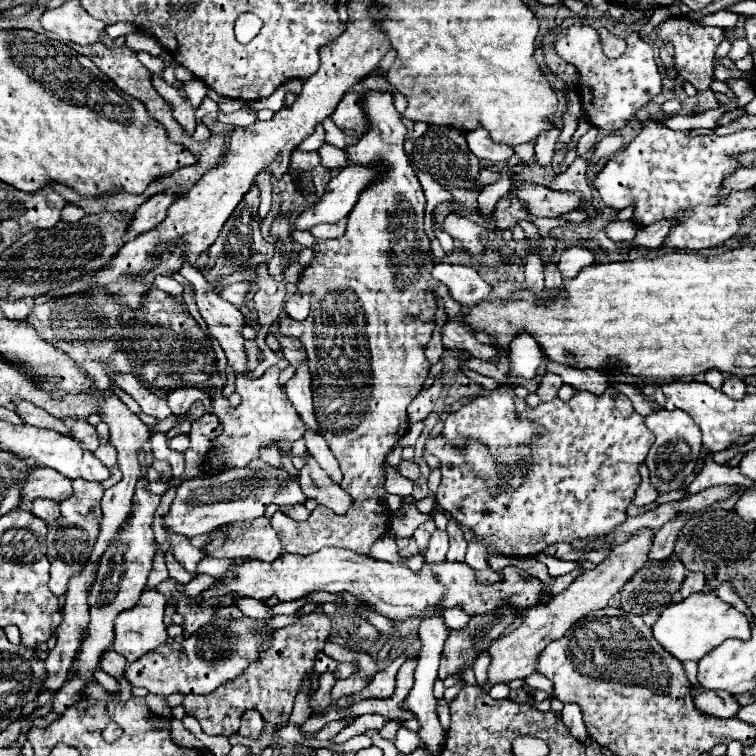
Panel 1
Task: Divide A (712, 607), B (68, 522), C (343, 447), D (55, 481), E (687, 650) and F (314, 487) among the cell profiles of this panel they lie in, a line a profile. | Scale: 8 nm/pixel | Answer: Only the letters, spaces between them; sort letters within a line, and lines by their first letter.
A E
B
C
D
F

